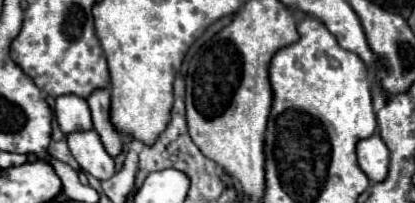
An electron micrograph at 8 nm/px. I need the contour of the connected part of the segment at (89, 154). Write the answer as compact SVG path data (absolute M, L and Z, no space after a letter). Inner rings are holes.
M76 131L70 133L66 141L82 171L94 175L100 181L106 181L114 175L114 159L104 151L96 131Z

